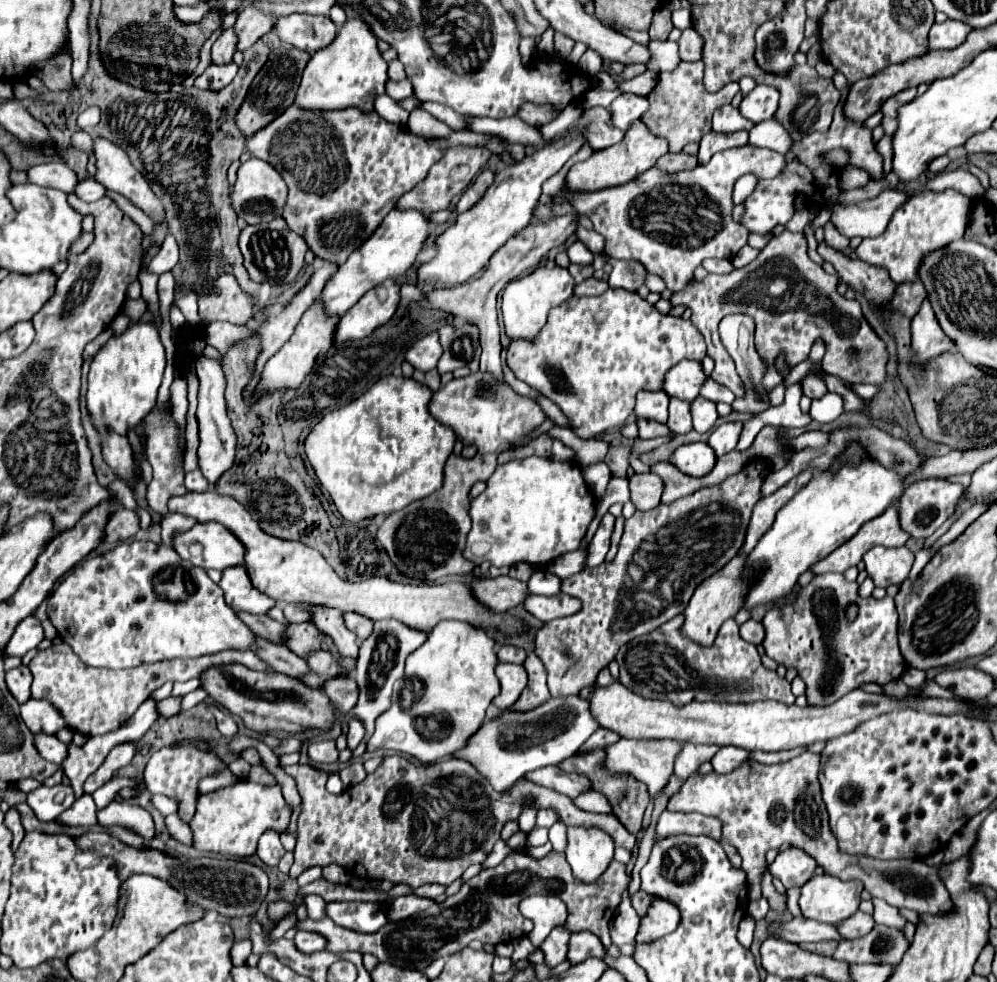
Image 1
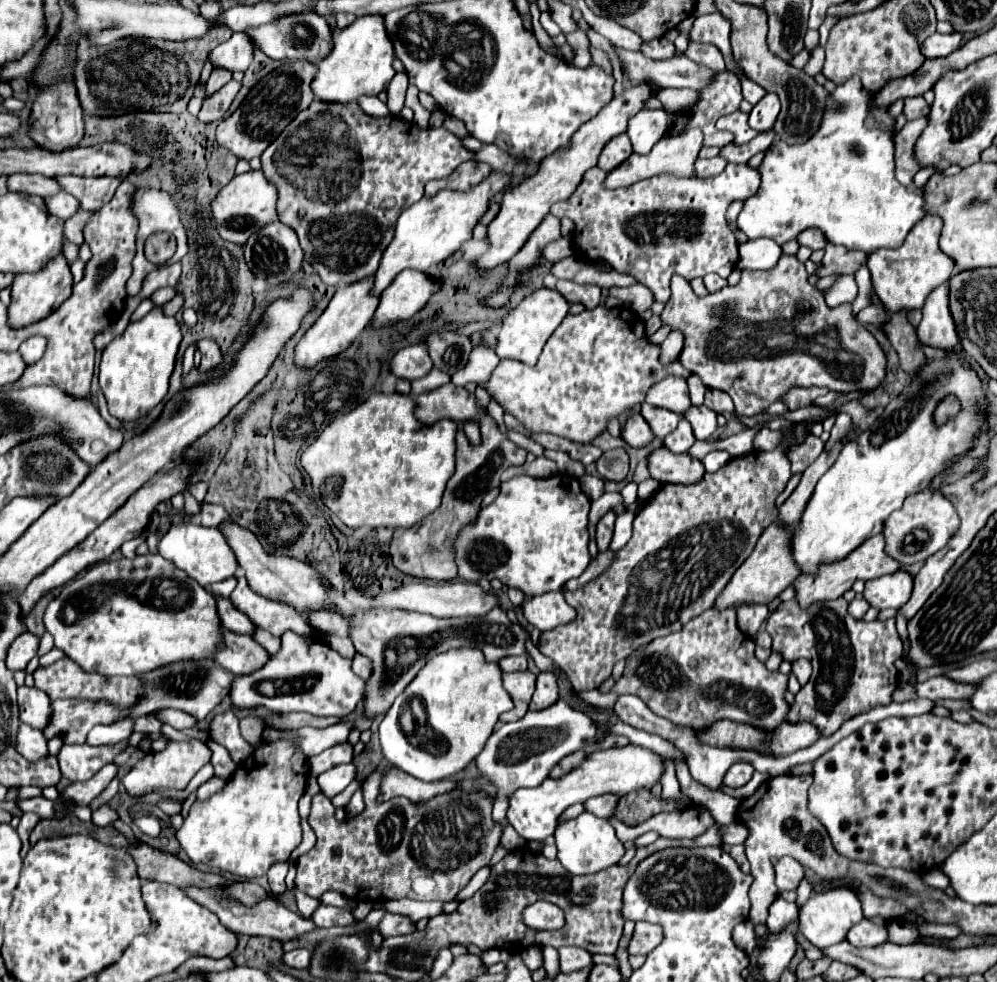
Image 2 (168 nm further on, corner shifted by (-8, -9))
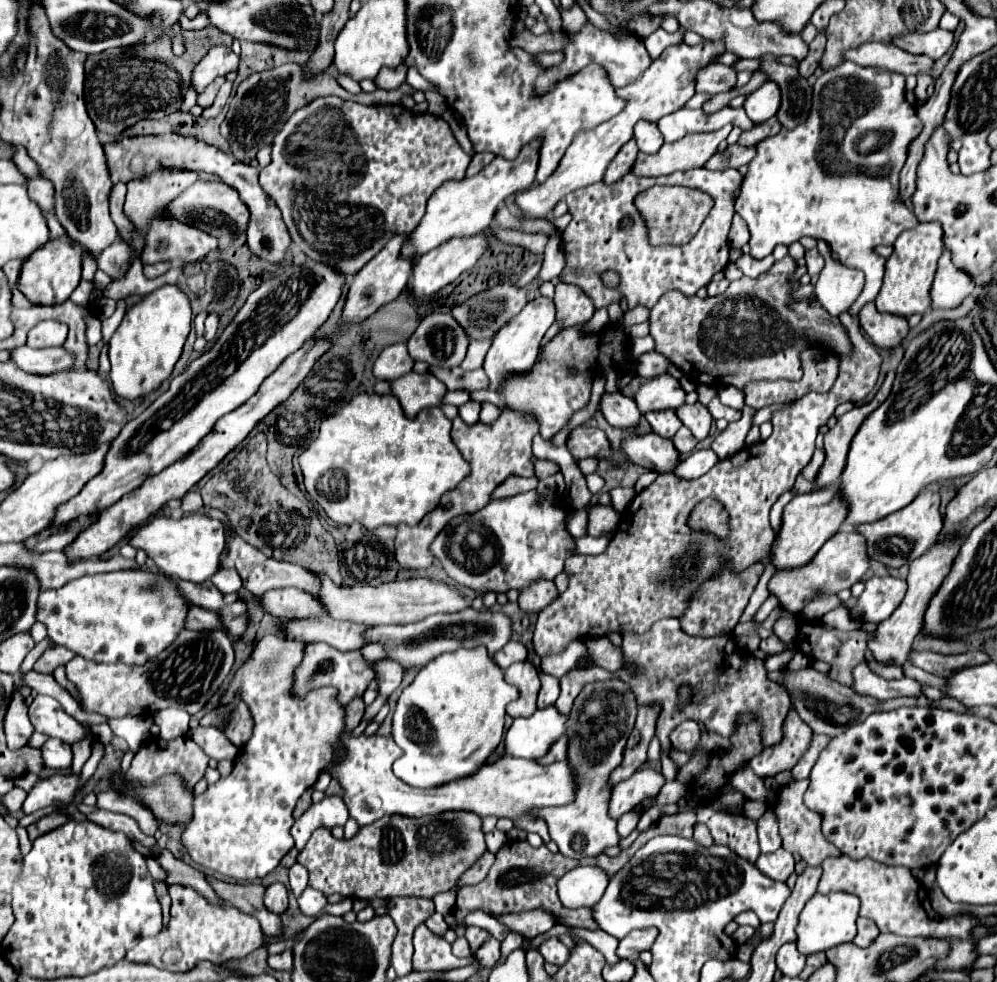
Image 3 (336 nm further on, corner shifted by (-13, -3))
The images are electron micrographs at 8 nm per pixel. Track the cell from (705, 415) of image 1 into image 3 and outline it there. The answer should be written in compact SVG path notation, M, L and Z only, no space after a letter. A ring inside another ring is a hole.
M695 402L695 404L685 404L683 408L677 408L675 410L679 420L693 432L693 436L697 440L703 440L709 436L709 430L711 430L711 424L713 424L713 416L709 412L707 406L703 406L701 402Z

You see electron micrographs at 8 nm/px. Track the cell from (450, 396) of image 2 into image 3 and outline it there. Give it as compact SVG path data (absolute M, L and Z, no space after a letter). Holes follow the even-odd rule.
M411 372L391 382L391 394L399 398L405 416L415 418L425 408L441 406L443 396L447 394L447 386L431 374L421 376L417 372Z

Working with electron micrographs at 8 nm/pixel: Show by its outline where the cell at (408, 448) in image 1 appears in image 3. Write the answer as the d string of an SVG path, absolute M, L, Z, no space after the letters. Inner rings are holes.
M357 394L343 410L321 422L319 436L299 456L303 484L325 514L339 524L359 522L369 530L383 524L397 526L401 522L415 526L439 504L441 494L457 486L469 472L469 464L453 444L449 432L451 420L445 418L441 408L429 408L411 420L393 394Z

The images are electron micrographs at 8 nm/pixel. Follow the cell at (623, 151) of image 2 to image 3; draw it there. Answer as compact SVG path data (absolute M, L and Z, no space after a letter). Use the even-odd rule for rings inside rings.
M631 138L627 144L621 146L621 150L617 152L617 156L615 156L615 158L611 160L611 164L607 166L607 172L605 172L603 182L611 184L611 182L619 180L619 176L625 176L625 174L631 170L633 162L635 162L635 156L637 156L637 144L635 144L635 140Z

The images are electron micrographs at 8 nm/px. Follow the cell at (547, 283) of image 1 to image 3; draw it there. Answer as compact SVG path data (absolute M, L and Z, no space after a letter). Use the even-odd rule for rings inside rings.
M537 296L535 300L527 302L525 308L513 316L493 338L493 344L485 356L485 372L491 380L489 384L489 390L497 390L499 388L499 382L505 380L505 376L509 376L511 372L525 372L525 370L531 370L531 366L535 364L537 360L537 354L539 354L539 344L545 336L545 332L549 330L549 326L555 322L555 314L557 314L557 308L555 308L555 302L551 298L545 298L545 296Z

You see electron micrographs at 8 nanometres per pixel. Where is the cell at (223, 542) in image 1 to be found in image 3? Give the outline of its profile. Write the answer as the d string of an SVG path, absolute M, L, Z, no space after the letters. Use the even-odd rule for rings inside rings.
M201 512L195 514L185 514L179 520L175 518L151 518L147 524L139 526L137 532L131 538L131 544L135 548L143 548L147 552L147 556L153 558L153 562L157 564L159 570L167 572L169 576L175 576L177 580L189 580L189 582L205 582L209 580L217 570L219 570L219 558L225 550L225 530L223 524L219 520L213 520Z

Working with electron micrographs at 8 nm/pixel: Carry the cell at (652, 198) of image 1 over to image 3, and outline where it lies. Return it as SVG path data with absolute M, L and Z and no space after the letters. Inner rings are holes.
M697 168L697 170L685 170L685 172L673 172L673 174L667 174L667 176L657 176L657 178L639 178L639 176L633 176L631 172L627 176L623 176L621 180L613 182L613 184L605 184L603 180L593 184L593 186L587 186L587 188L581 188L581 190L575 190L571 192L565 202L569 206L569 212L573 214L573 220L571 224L563 230L563 252L565 252L565 268L561 272L561 280L563 282L569 282L569 284L577 284L579 288L583 288L587 292L587 296L591 296L595 300L595 308L601 308L601 306L607 306L615 300L621 300L625 298L627 302L627 308L635 308L635 306L647 306L647 308L653 308L657 304L657 300L667 292L667 290L681 290L683 294L695 294L701 286L707 286L711 282L711 278L725 270L727 262L729 262L729 240L727 240L727 234L729 234L729 228L731 228L731 218L735 214L735 192L741 188L743 184L743 174L735 168L729 168L729 170L723 170L723 172L711 172L707 168ZM659 182L675 182L675 184L685 184L685 186L691 186L691 188L699 188L703 192L707 192L713 200L715 200L715 206L713 210L709 212L707 220L701 224L699 232L687 242L687 244L663 244L663 246L651 246L651 242L647 240L647 224L645 224L645 218L643 214L635 208L635 196ZM605 270L615 270L621 274L621 284L619 288L615 290L609 290L603 286L599 274L605 272Z

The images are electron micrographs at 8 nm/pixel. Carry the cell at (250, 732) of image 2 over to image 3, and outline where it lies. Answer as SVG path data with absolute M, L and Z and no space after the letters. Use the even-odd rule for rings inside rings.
M239 704L237 710L233 712L233 716L229 718L229 726L225 730L225 736L237 746L237 748L243 748L247 744L247 740L253 736L253 716L247 708L247 704Z

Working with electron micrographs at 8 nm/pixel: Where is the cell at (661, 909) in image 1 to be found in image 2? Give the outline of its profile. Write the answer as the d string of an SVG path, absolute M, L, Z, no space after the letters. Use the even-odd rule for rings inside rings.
M638 922L628 946L628 954L648 954L662 942L662 928L650 922Z

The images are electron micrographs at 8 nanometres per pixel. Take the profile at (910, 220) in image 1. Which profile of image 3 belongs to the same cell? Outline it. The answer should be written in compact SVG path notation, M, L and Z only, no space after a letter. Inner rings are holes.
M923 222L913 230L903 232L893 244L893 254L885 262L883 286L875 298L879 312L889 312L909 318L911 314L925 314L929 308L929 290L943 254L943 230L939 222Z

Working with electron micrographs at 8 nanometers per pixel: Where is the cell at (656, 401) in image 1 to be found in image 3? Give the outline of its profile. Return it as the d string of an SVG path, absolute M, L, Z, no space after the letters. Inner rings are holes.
M661 410L661 412L647 412L645 420L651 424L653 432L663 438L673 438L675 432L683 426L683 422L677 418L675 410Z

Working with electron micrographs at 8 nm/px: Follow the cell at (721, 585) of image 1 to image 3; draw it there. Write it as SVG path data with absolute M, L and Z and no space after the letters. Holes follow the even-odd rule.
M835 488L813 490L809 494L795 496L783 510L781 528L763 564L773 564L775 570L787 570L787 568L791 570L809 564L809 560L813 560L813 556L841 528L841 524L843 524L843 508L835 504Z

